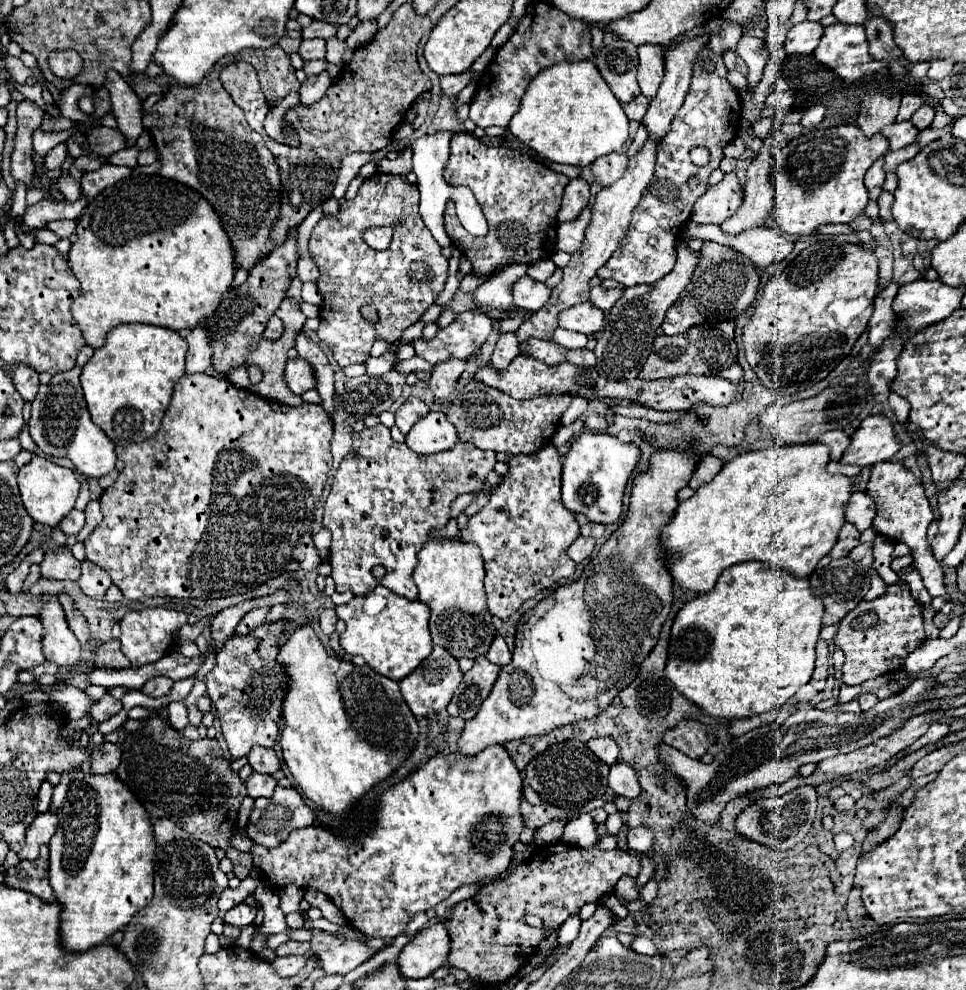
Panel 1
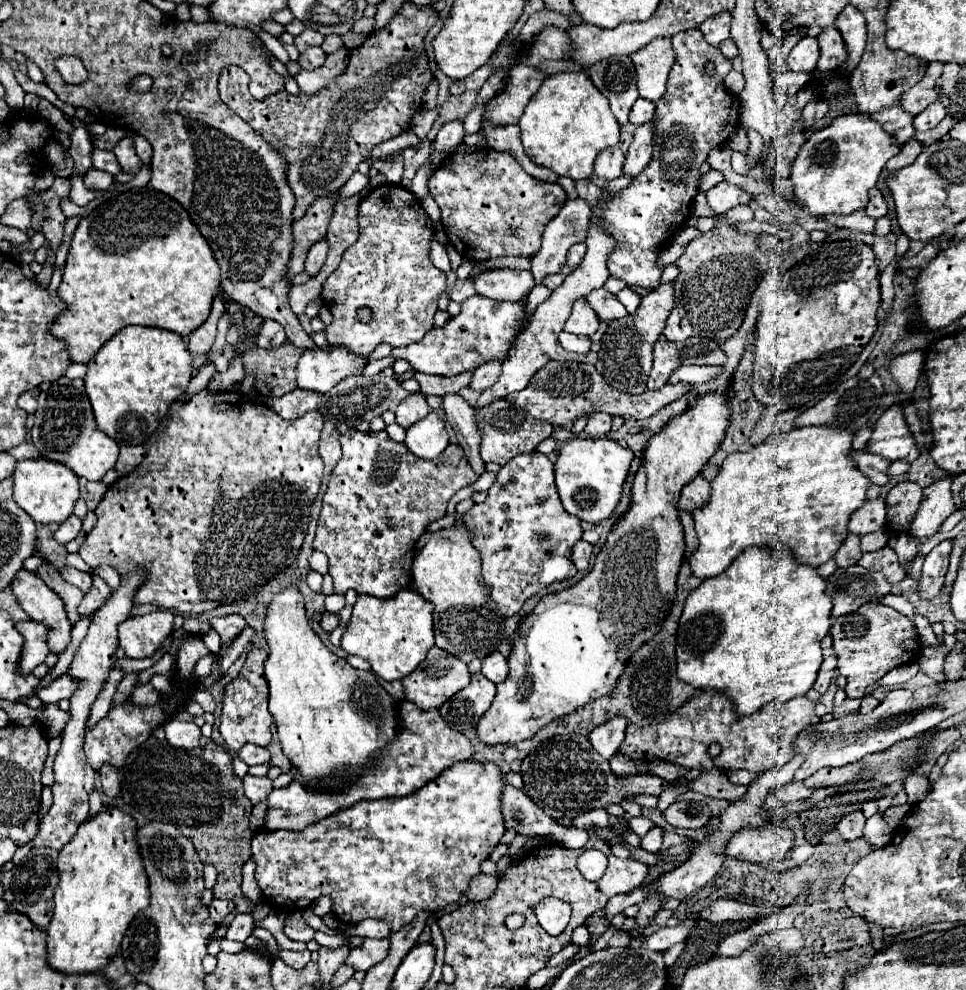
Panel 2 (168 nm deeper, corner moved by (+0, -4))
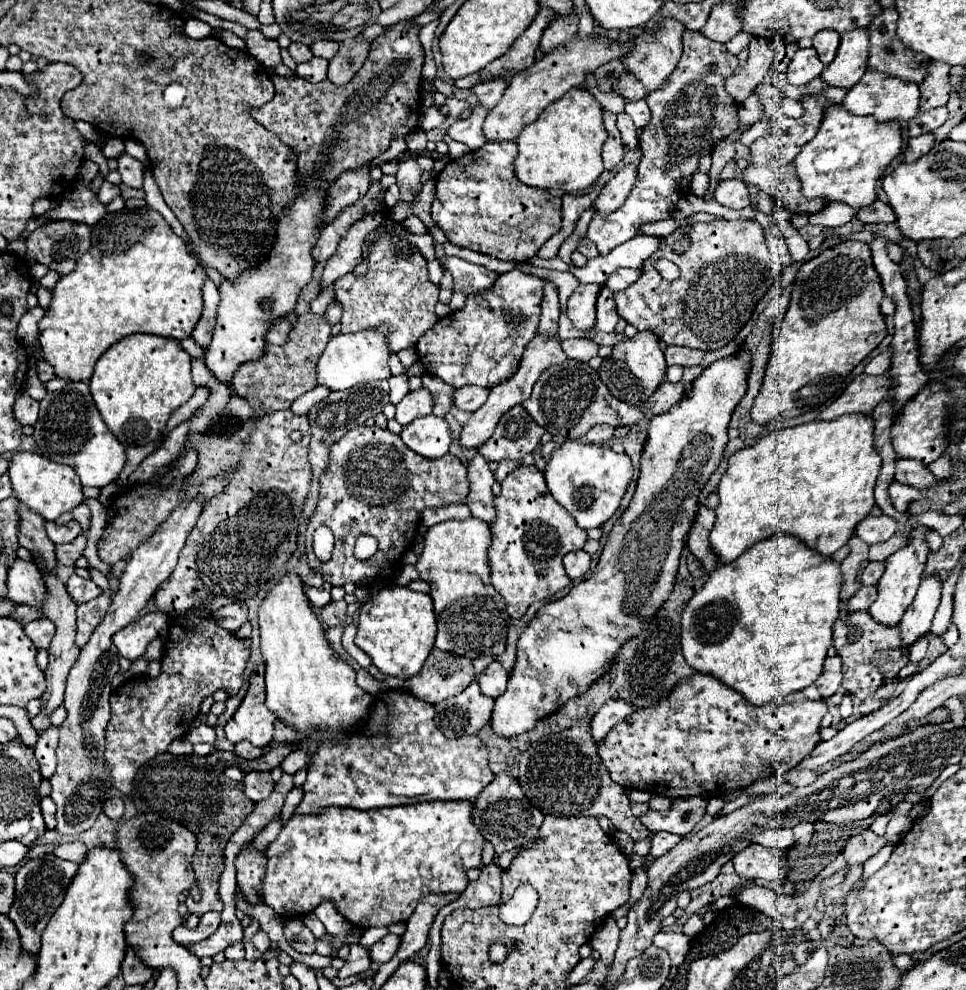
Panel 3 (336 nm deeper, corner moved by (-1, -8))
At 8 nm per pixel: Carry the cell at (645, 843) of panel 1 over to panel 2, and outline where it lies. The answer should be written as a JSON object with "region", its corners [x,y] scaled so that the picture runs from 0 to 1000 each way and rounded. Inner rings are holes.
{"region":[[[677,834],[669,844],[665,844],[665,851],[663,851],[663,857],[671,859],[671,861],[681,861],[683,859],[683,853],[685,853],[685,836]]]}

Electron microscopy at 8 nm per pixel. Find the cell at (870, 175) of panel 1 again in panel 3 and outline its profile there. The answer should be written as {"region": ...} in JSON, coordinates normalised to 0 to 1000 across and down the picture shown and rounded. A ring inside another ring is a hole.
{"region":[[[906,202],[902,208],[895,208],[889,212],[889,222],[893,226],[924,226],[927,216],[920,206]]]}

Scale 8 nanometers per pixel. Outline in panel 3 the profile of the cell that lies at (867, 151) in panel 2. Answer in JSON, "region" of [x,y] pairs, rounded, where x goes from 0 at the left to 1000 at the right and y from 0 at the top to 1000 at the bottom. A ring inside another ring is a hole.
{"region":[[[858,105],[852,115],[848,133],[835,143],[823,160],[823,174],[835,200],[854,198],[858,204],[875,204],[889,212],[900,208],[908,196],[908,182],[933,154],[933,131],[929,123],[908,123],[904,117],[883,117],[871,105]]]}

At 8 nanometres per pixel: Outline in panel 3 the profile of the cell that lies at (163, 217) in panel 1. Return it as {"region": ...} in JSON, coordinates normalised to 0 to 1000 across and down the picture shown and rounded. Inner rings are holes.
{"region":[[[127,210],[125,214],[115,214],[111,216],[100,228],[96,228],[96,244],[94,244],[94,251],[90,257],[84,259],[84,265],[80,265],[78,273],[71,275],[67,281],[63,281],[59,285],[59,289],[55,291],[53,295],[53,307],[51,311],[47,313],[47,319],[42,321],[40,325],[40,347],[42,347],[42,356],[45,356],[45,364],[51,366],[55,372],[57,372],[57,378],[59,382],[65,382],[65,384],[71,384],[71,386],[92,386],[94,378],[96,378],[96,372],[98,372],[98,366],[105,362],[105,358],[117,349],[119,345],[123,345],[125,341],[134,339],[134,337],[142,337],[142,335],[148,335],[148,337],[160,337],[160,339],[173,339],[173,341],[181,341],[181,343],[189,343],[189,341],[196,341],[202,327],[204,327],[204,321],[208,319],[208,289],[212,287],[212,273],[210,269],[206,267],[204,259],[196,255],[196,248],[177,232],[177,228],[169,222],[169,218],[165,214],[160,214],[158,210],[146,210],[146,212],[131,212]]]}

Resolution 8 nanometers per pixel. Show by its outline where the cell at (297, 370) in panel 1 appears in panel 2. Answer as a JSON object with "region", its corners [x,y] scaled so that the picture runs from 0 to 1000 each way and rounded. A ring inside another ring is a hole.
{"region":[[[356,352],[317,354],[306,370],[306,388],[311,394],[329,398],[340,396],[358,380],[371,380],[381,368],[381,362],[362,358]]]}

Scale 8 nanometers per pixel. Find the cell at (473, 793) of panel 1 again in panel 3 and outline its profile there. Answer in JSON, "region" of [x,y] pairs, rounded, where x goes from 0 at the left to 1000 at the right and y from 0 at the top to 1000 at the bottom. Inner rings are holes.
{"region":[[[477,808],[477,810],[434,810],[423,814],[407,814],[407,816],[390,816],[390,818],[367,818],[367,816],[336,816],[330,822],[305,822],[297,828],[297,832],[291,836],[289,844],[281,851],[276,857],[276,883],[272,891],[272,911],[281,915],[291,927],[312,927],[314,923],[324,921],[330,911],[341,909],[347,913],[347,917],[370,937],[386,937],[386,935],[403,935],[409,931],[421,931],[421,927],[428,923],[432,911],[440,903],[463,903],[463,901],[479,901],[486,893],[481,881],[486,877],[498,875],[498,857],[502,848],[498,848],[496,838],[490,834],[486,826],[486,818],[490,818],[490,810]]]}

